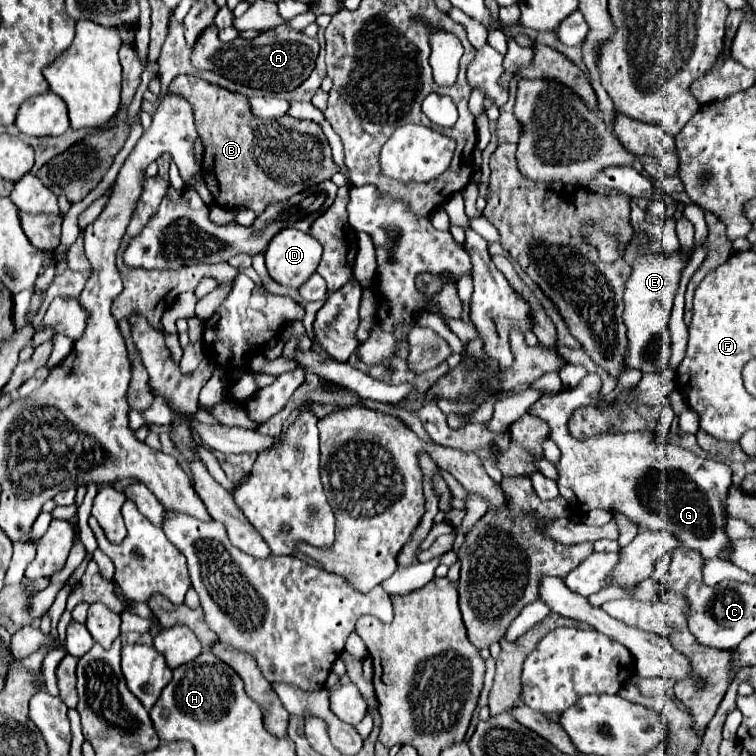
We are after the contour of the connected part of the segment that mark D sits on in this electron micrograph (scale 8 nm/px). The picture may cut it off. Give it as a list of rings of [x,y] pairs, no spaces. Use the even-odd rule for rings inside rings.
[[[285,228],[267,246],[265,262],[269,274],[283,286],[301,288],[315,274],[323,246],[307,232]]]

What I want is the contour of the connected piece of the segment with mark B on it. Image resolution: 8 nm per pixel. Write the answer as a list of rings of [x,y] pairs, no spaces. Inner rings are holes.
[[[187,74],[177,76],[171,82],[169,92],[185,96],[195,110],[195,126],[205,144],[203,178],[209,184],[209,191],[215,204],[221,208],[227,208],[227,210],[249,208],[259,216],[261,212],[265,212],[265,206],[271,206],[273,202],[283,202],[291,198],[293,194],[299,194],[301,190],[307,190],[309,186],[329,180],[335,172],[339,172],[339,166],[335,164],[331,156],[329,142],[317,122],[297,120],[291,116],[281,116],[281,118],[271,118],[271,120],[257,118],[251,114],[251,108],[243,94],[229,92],[197,76],[187,76]]]

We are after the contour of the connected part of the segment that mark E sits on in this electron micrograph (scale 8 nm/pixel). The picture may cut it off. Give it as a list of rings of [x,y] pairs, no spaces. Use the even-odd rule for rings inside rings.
[[[679,252],[665,258],[663,254],[637,256],[633,262],[633,272],[625,284],[625,312],[623,322],[627,326],[627,356],[625,368],[647,372],[661,372],[669,366],[671,358],[671,338],[669,338],[669,318],[673,296],[677,292],[681,272],[687,266],[689,258],[683,258]]]

